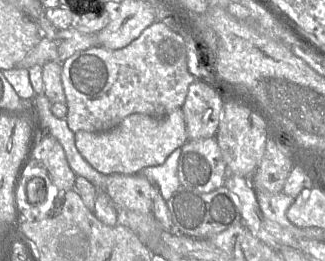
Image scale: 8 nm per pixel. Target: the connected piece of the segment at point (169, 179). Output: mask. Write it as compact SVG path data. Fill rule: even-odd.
M178 148L167 157L162 165L147 167L139 173L159 189L165 201L169 200L180 186L177 176L177 165L180 154L181 148Z

